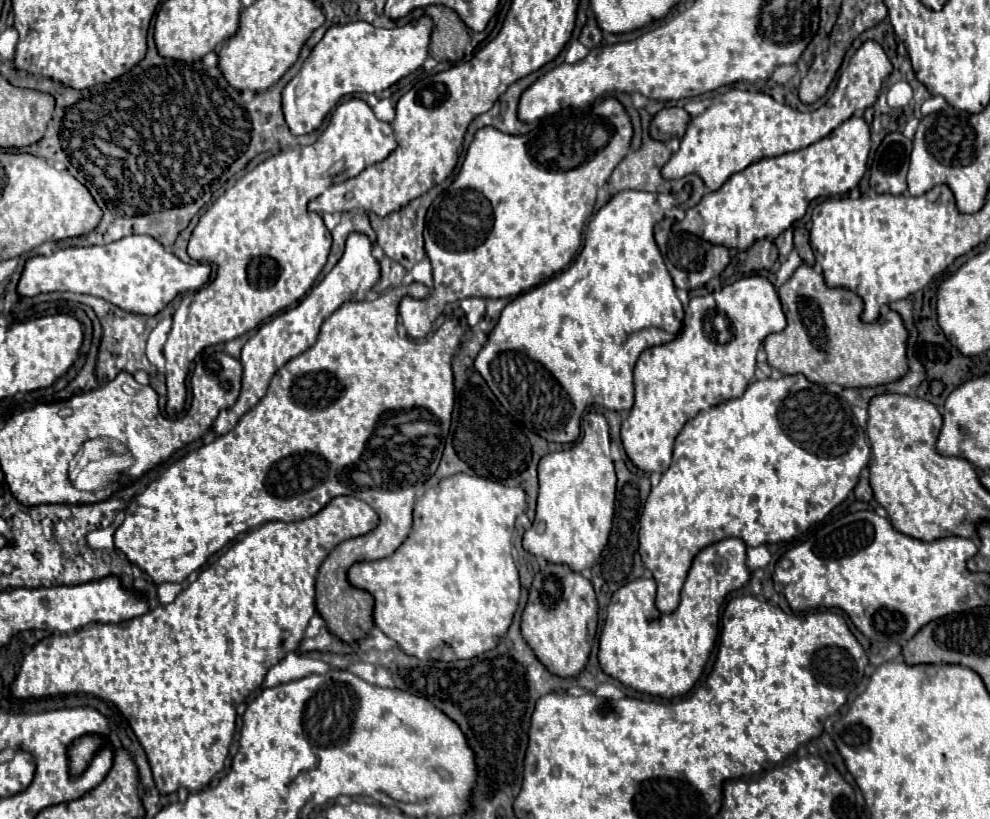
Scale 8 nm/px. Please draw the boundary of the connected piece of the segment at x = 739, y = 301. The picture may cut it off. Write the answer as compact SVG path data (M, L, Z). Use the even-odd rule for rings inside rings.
M748 276L714 294L714 308L704 308L704 296L690 298L684 326L680 334L660 346L646 348L634 368L636 402L622 422L622 444L628 458L644 472L666 472L672 462L672 446L682 426L700 410L722 404L744 394L756 370L756 352L764 338L786 328L786 318L780 306L777 290L764 276Z

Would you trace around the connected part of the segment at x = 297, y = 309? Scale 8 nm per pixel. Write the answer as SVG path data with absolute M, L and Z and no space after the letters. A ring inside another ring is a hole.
M354 232L348 236L346 240L346 250L342 254L342 258L338 260L338 264L322 278L322 282L318 282L294 308L288 308L284 312L280 312L278 316L266 320L258 332L244 344L242 348L242 366L244 366L244 378L242 378L242 392L236 400L236 404L232 408L226 408L218 414L216 422L214 422L214 432L216 434L226 434L230 432L236 422L250 410L254 408L260 398L266 394L268 384L272 380L272 376L276 374L276 370L280 370L288 360L292 360L294 356L302 354L304 350L308 350L320 332L322 322L336 312L344 302L348 300L364 300L366 294L372 290L372 286L380 280L380 262L372 256L372 242L366 234Z

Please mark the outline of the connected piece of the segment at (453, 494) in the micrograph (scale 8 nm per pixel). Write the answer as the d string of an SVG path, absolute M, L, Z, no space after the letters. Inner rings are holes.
M454 474L444 480L440 480L434 488L426 490L424 496L418 498L414 506L414 528L410 536L404 540L404 544L388 558L382 560L372 560L372 562L356 562L348 570L348 582L356 588L364 588L374 596L374 626L380 628L388 638L398 642L404 654L416 656L420 660L438 660L438 662L454 662L454 660L466 660L480 656L492 648L496 648L498 640L508 632L514 612L518 608L520 600L520 578L518 578L518 568L512 558L512 530L514 530L514 520L518 514L522 514L526 508L526 494L522 488L508 488L498 482L486 480L477 474Z

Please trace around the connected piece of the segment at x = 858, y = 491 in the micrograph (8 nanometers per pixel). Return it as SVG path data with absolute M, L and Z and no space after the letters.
M866 476L860 478L860 482L858 482L856 488L854 488L854 494L856 494L856 498L862 500L862 502L870 502L870 500L872 500L872 488L870 488Z

